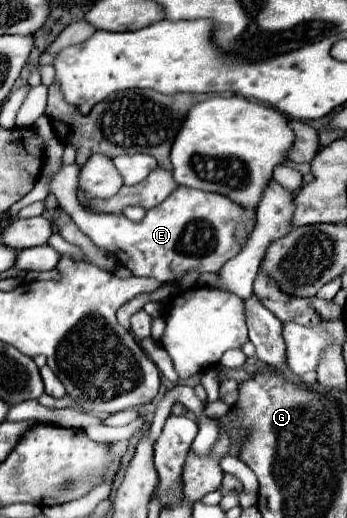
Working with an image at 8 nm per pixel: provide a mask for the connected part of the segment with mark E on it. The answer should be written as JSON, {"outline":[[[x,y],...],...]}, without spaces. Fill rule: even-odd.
{"outline":[[[78,164],[64,166],[52,178],[50,192],[92,242],[116,256],[134,276],[150,276],[164,284],[178,282],[188,272],[218,272],[224,262],[240,252],[236,250],[234,238],[236,222],[240,222],[240,208],[222,194],[178,186],[162,204],[150,208],[140,222],[132,222],[124,214],[100,214],[80,206],[76,198],[78,172]]]}

